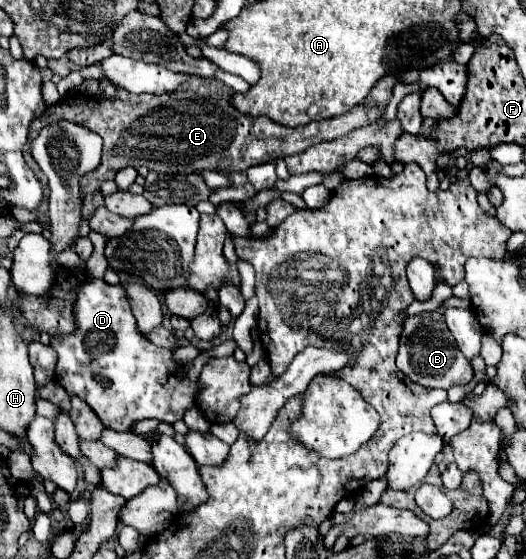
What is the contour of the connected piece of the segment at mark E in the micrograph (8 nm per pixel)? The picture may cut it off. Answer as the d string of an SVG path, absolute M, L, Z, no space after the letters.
M190 75L190 79L182 83L178 91L170 91L166 95L134 95L122 89L118 89L116 101L96 101L88 95L70 95L62 103L48 107L42 117L32 121L28 139L34 139L46 123L58 121L72 121L82 127L88 127L90 131L94 129L98 135L102 135L104 149L100 165L92 173L86 173L80 183L80 191L84 197L86 193L100 191L100 185L108 179L114 179L114 175L124 167L138 169L144 165L150 171L166 175L216 171L192 167L224 167L224 171L246 171L248 167L258 165L258 159L250 159L246 155L250 141L256 139L258 135L284 139L284 153L288 155L302 153L306 147L312 147L314 143L338 139L354 131L354 127L366 127L366 123L370 123L370 115L366 115L364 107L366 105L386 107L392 97L392 91L384 83L378 83L366 95L360 107L354 107L342 117L312 121L308 125L294 129L274 123L268 117L250 117L236 111L228 103L230 95L232 89L222 81L204 79L196 75Z

